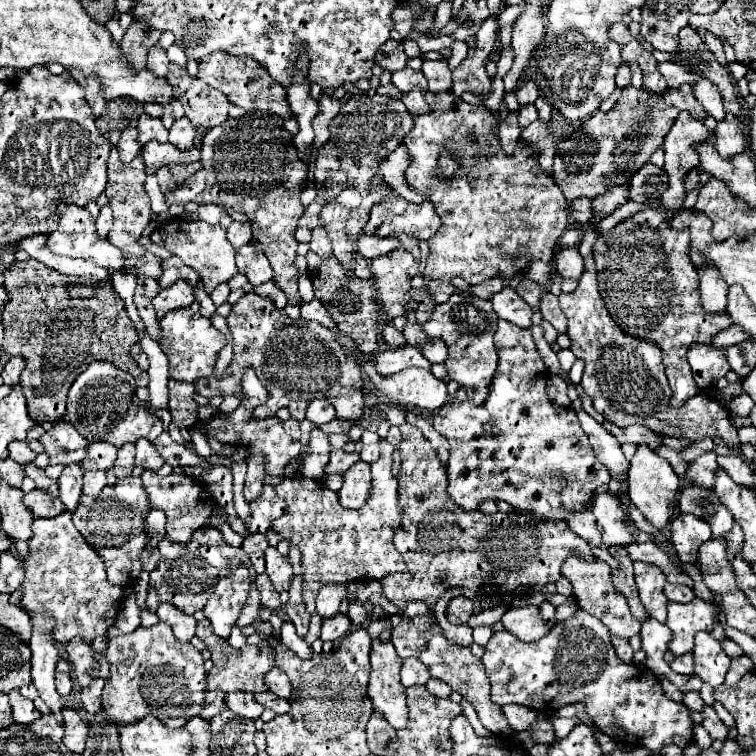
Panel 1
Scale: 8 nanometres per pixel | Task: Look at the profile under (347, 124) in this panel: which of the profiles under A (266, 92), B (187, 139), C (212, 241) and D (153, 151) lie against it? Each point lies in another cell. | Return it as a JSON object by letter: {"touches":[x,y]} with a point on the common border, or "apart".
{"A":"apart","B":"apart","C":"apart","D":"apart"}

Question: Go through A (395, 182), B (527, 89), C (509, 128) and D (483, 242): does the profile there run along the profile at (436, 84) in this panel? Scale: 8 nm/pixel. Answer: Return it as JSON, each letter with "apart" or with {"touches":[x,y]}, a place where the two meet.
{"A":"apart","B":"apart","C":"apart","D":{"touches":[436,94]}}

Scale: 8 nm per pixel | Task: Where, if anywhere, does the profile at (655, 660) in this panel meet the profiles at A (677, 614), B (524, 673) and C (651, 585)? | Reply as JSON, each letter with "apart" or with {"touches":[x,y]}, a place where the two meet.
{"A":{"touches":[671,635]},"B":{"touches":[650,670]},"C":{"touches":[656,619]}}

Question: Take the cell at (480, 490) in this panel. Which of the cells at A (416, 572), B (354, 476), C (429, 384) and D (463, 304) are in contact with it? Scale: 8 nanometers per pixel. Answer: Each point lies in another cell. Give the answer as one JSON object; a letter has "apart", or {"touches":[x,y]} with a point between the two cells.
{"A":{"touches":[450,499]},"B":"apart","C":{"touches":[441,407]},"D":{"touches":[492,376]}}

